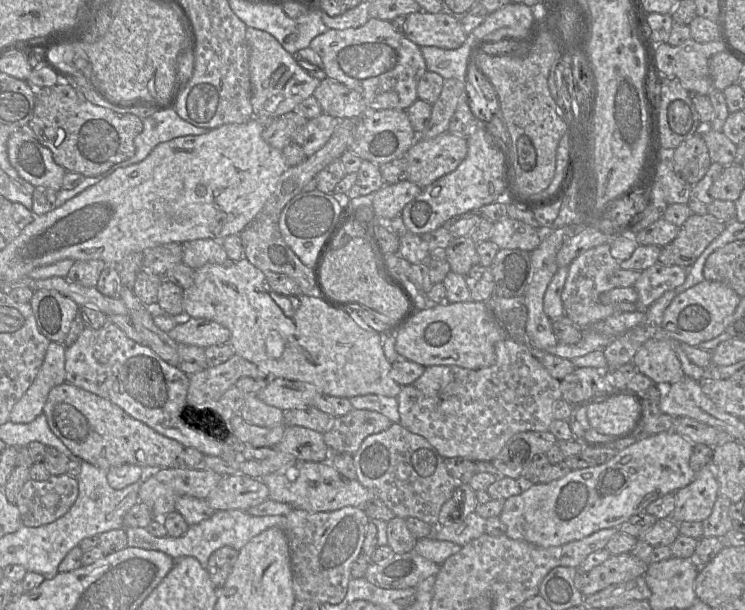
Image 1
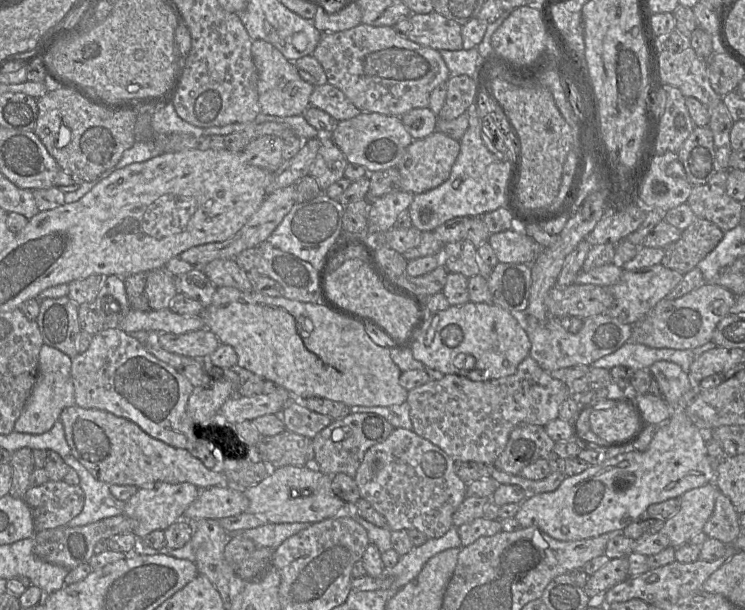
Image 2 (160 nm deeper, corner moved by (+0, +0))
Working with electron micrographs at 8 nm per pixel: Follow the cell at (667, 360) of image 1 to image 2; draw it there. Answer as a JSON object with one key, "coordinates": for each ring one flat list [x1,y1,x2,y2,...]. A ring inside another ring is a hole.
{"coordinates":[[657,361,648,370,656,379,661,396,671,406,671,416,658,426,647,449,619,454,601,464,588,467,580,474,567,476,555,491,526,498,520,503,514,517,522,528,538,527,559,541,586,539,610,532,622,533,622,530,645,513,650,505,679,498,689,490,714,481,715,466,712,466,712,459,707,453,705,433,691,422,686,415,686,409,683,408,683,395,693,387,694,381,688,372,670,361]]}

